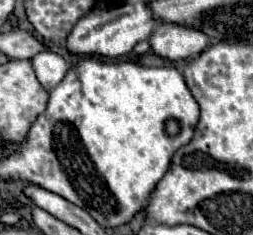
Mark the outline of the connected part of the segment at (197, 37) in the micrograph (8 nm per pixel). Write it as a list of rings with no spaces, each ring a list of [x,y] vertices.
[[[159,24],[149,36],[149,46],[153,54],[169,62],[181,62],[199,56],[207,46],[207,36],[199,30],[175,24]]]

